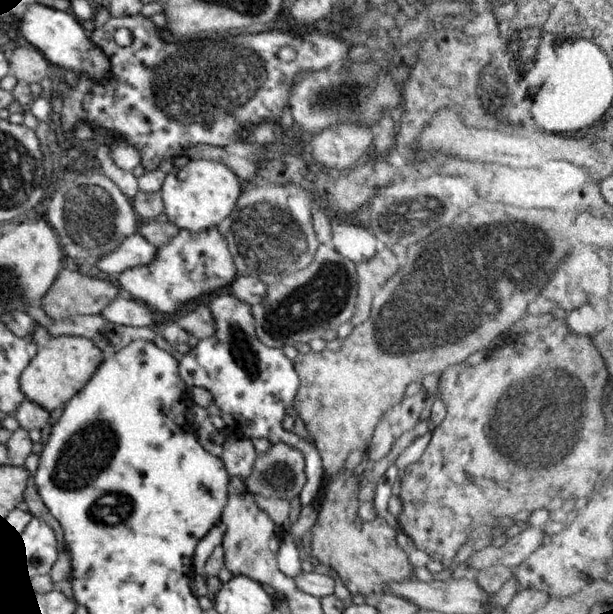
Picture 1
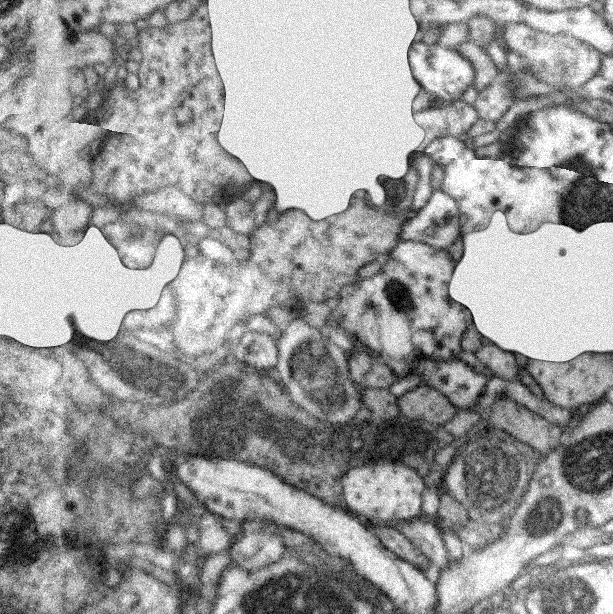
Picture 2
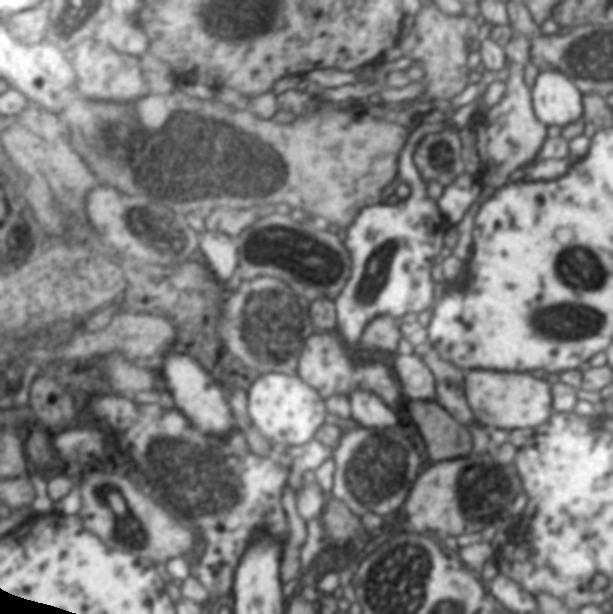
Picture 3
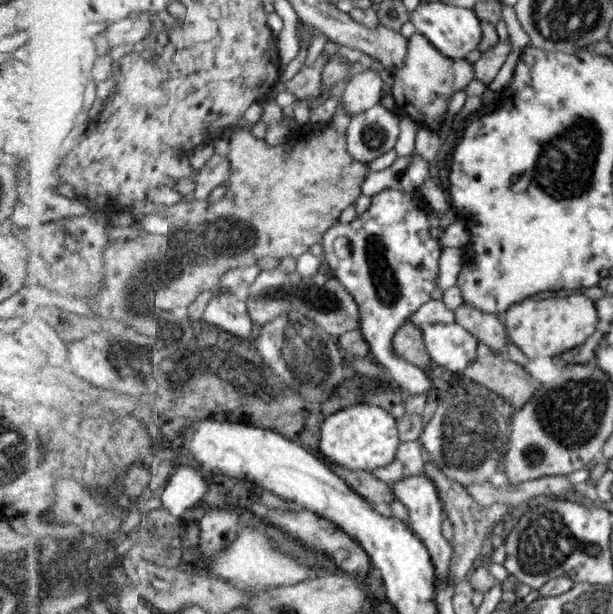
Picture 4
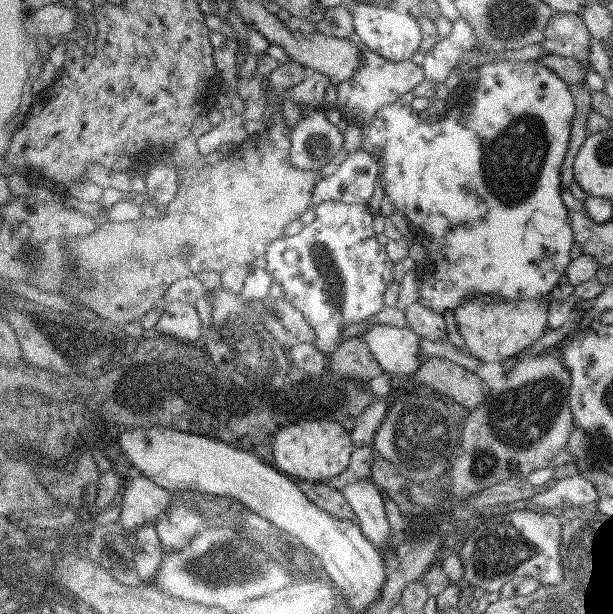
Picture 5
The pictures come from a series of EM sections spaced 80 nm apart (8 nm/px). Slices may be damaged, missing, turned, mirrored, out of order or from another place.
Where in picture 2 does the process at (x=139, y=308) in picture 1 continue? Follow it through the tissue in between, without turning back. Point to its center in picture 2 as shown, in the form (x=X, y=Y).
(x=465, y=386)

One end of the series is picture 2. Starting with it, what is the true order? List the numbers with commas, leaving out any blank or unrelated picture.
2, 5, 4, 3, 1

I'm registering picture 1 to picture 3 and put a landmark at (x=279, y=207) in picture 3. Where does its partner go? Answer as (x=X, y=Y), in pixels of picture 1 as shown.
(x=357, y=321)

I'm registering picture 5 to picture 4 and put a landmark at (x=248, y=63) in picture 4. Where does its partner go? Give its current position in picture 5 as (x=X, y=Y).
(x=194, y=75)

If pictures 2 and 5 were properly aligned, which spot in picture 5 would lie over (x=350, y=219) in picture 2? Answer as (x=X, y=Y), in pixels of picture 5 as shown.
(x=268, y=179)

